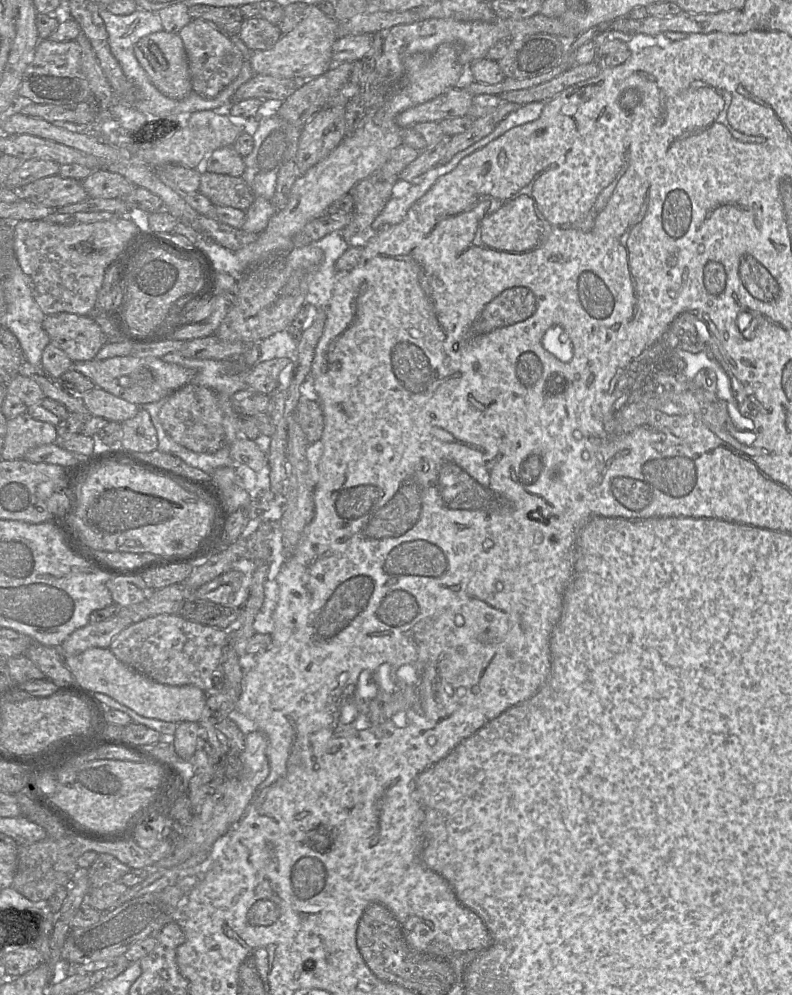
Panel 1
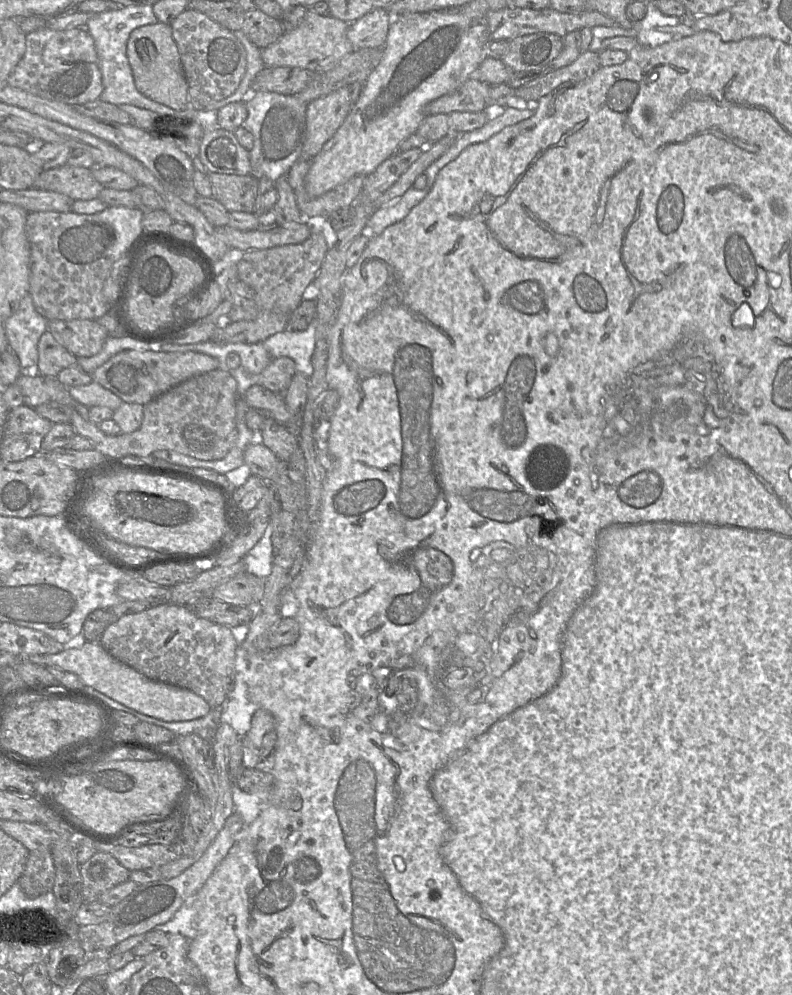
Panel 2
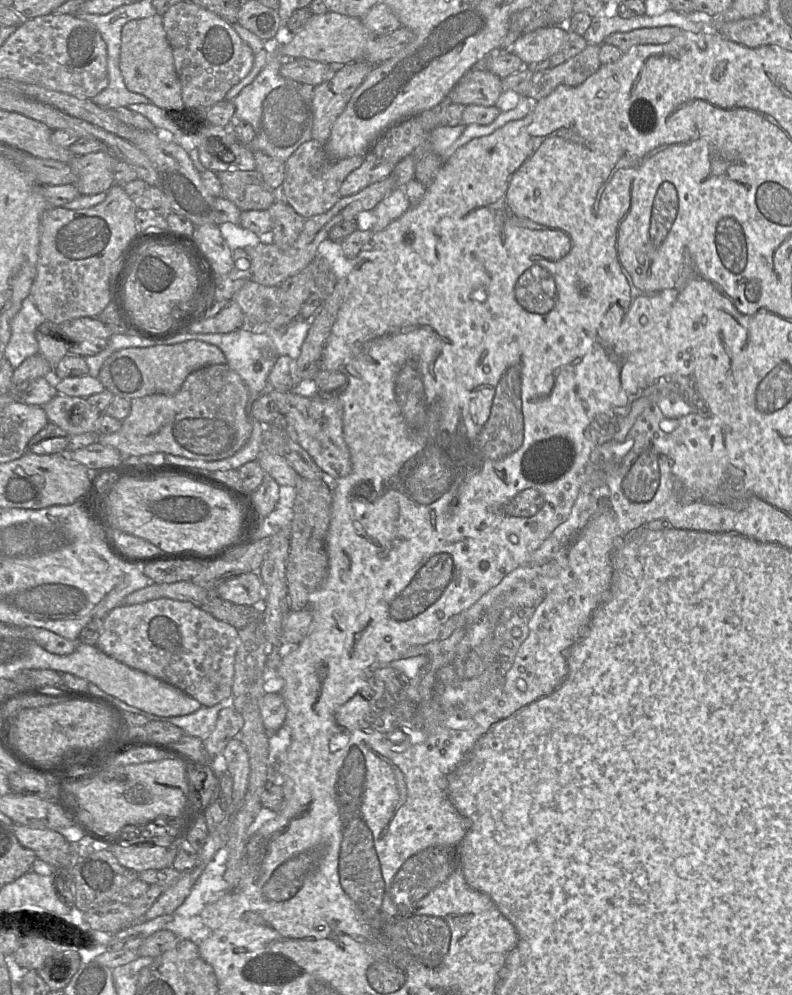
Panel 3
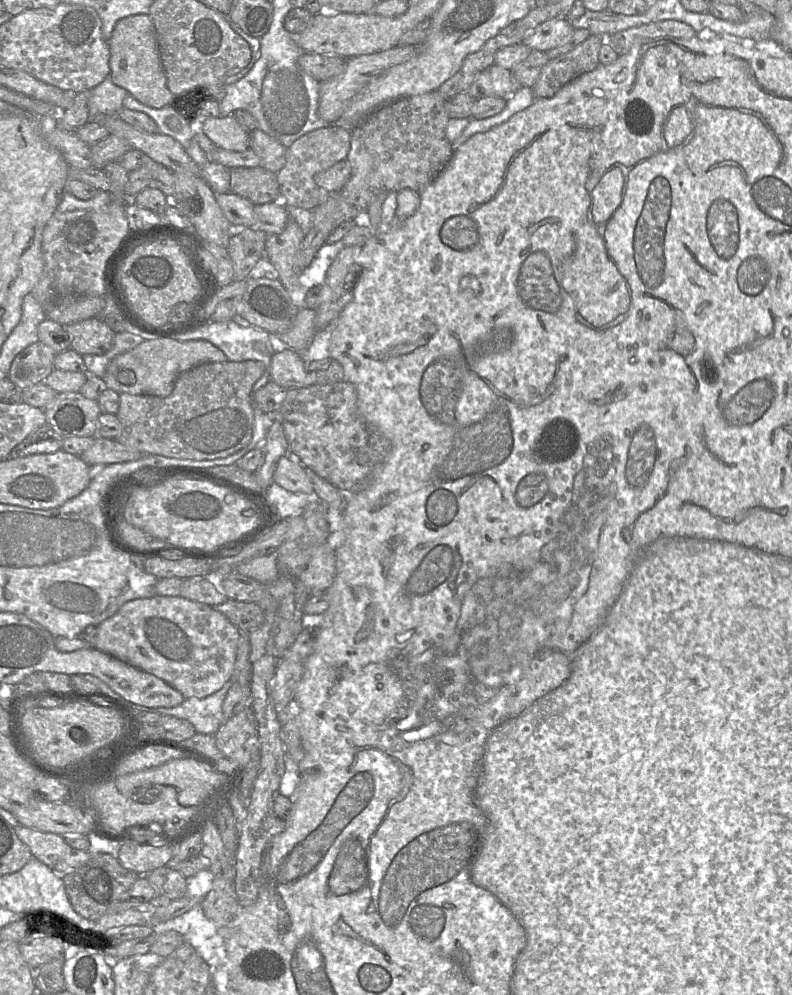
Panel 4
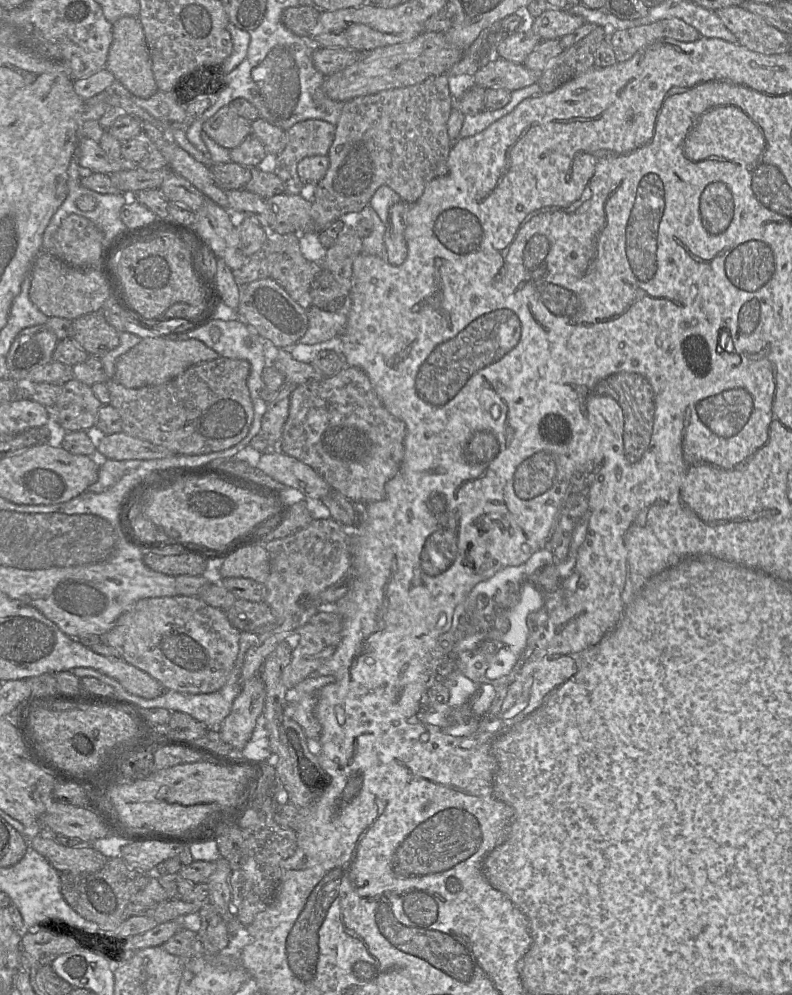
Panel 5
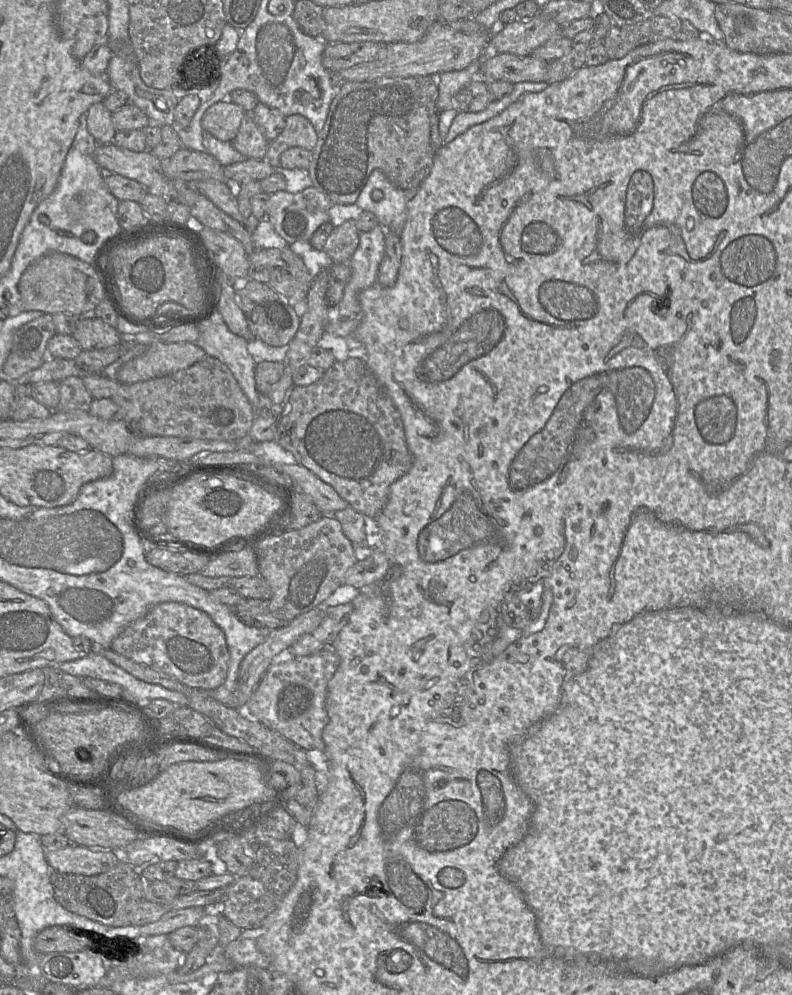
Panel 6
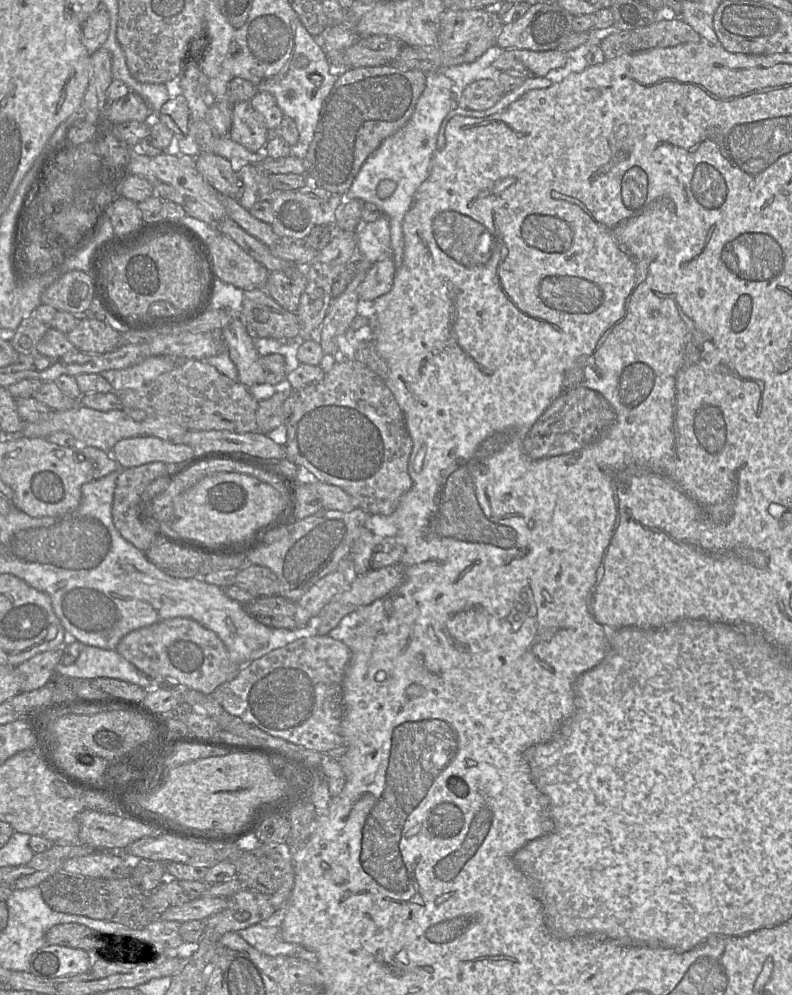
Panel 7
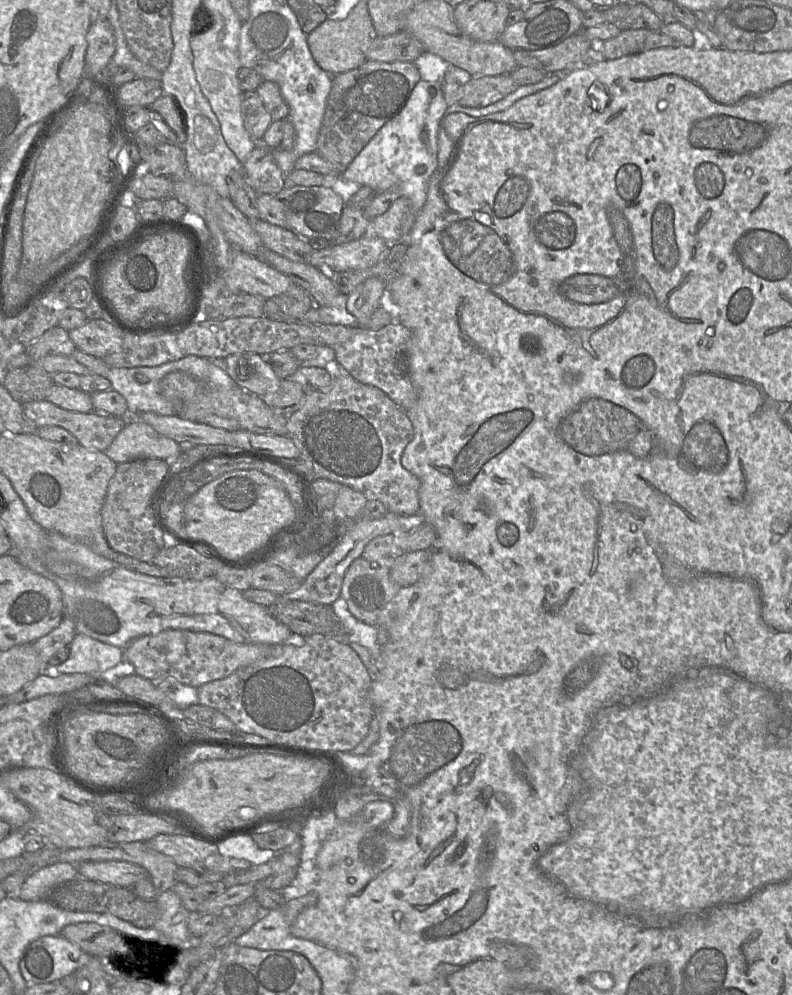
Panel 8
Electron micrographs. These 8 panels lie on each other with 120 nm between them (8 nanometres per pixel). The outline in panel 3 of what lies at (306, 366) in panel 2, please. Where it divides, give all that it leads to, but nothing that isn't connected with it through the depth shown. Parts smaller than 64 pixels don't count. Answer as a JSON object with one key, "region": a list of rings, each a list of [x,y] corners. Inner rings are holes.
{"region":[[[296,319],[283,328],[268,330],[268,335],[275,344],[279,356],[286,355],[297,360],[309,328],[310,322]]]}

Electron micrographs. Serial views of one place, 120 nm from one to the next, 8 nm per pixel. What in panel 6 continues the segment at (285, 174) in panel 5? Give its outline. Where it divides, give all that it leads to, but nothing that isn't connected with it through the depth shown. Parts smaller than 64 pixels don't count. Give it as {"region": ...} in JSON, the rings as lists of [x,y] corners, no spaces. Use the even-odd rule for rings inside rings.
{"region":[[[294,114],[285,117],[285,128],[279,136],[269,142],[264,160],[277,170],[280,168],[281,154],[291,147],[312,151],[318,139],[312,123],[304,116]]]}

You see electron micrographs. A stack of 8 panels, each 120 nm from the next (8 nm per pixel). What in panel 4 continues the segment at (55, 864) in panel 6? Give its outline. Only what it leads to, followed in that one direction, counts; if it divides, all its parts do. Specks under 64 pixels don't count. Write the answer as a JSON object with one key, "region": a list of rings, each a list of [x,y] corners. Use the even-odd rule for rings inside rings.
{"region":[[[23,825],[15,827],[15,831],[35,858],[60,875],[74,870],[89,859],[88,851],[71,847],[61,835],[38,831]]]}

